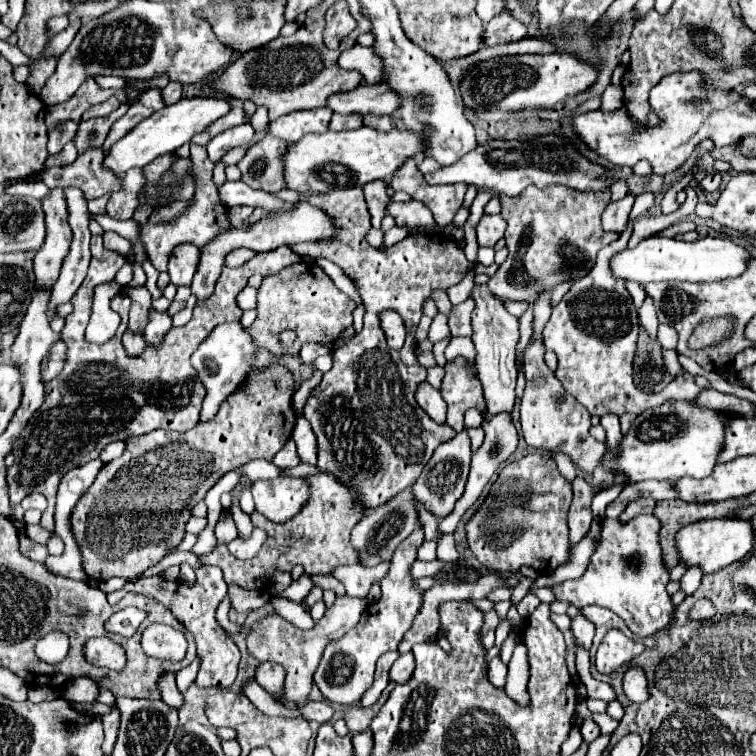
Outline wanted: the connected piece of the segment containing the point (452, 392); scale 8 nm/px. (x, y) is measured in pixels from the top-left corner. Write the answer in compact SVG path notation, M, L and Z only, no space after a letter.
M462 357L448 360L444 370L446 376L442 380L442 396L448 400L448 424L452 428L462 428L462 418L468 408L478 408L480 412L484 410L482 385L478 378L462 372L470 371L469 363Z

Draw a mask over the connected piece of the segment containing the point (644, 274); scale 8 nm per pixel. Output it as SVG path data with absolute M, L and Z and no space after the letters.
M650 236L642 240L636 248L632 250L622 250L616 254L610 262L612 274L622 280L636 280L638 284L648 284L648 282L662 282L662 280L686 280L686 282L716 282L716 280L726 280L726 278L736 278L742 276L744 270L748 268L748 260L752 260L752 254L732 242L730 238L702 238L694 242L682 242L674 238L664 238L664 236Z

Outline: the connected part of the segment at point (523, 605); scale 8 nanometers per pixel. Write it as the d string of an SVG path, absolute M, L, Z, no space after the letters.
M526 594L518 604L516 604L516 610L518 610L518 614L522 616L522 618L528 618L532 612L534 612L534 608L540 604L540 600L534 596L534 594Z

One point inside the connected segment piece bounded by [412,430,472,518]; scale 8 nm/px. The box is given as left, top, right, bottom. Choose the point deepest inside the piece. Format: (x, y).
(439, 487)

